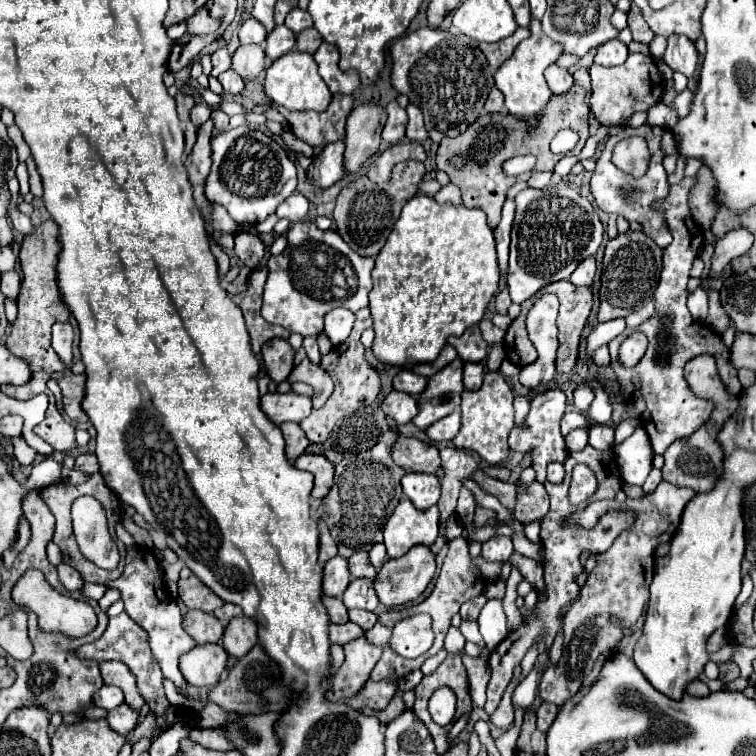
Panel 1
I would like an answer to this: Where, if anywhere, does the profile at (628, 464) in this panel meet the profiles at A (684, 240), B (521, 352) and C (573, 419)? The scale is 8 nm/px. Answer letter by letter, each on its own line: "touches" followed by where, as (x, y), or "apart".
A: touches (648, 436)
B: apart
C: apart

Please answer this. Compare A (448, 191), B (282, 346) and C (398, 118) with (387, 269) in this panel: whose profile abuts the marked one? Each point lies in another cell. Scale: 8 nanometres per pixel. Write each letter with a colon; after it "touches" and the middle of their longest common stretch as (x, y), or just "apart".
A: touches (446, 202)
B: apart
C: apart

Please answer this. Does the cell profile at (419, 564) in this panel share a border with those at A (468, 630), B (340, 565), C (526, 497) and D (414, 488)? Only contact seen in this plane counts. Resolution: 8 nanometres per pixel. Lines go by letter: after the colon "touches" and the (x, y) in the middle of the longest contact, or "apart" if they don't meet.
A: apart
B: apart
C: apart
D: apart

